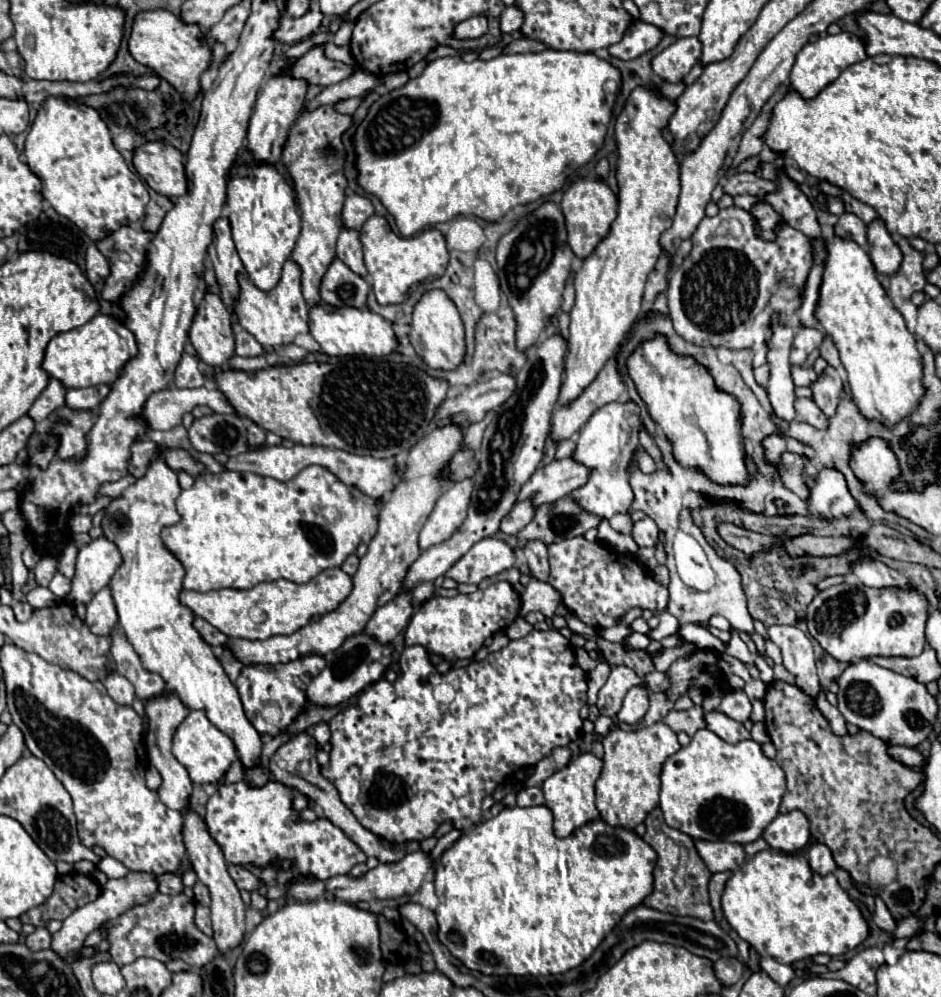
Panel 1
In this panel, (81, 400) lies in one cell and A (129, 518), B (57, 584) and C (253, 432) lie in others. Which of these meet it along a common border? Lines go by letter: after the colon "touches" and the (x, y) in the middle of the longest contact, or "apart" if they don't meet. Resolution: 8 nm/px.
A: apart
B: apart
C: apart

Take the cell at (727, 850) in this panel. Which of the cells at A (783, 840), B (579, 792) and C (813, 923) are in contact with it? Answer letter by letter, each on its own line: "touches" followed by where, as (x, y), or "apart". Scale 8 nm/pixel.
A: apart
B: apart
C: touches (741, 864)

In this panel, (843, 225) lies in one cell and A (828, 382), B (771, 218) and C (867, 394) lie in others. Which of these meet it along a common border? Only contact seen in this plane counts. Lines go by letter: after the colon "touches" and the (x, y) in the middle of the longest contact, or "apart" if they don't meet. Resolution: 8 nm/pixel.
A: apart
B: apart
C: touches (851, 240)

